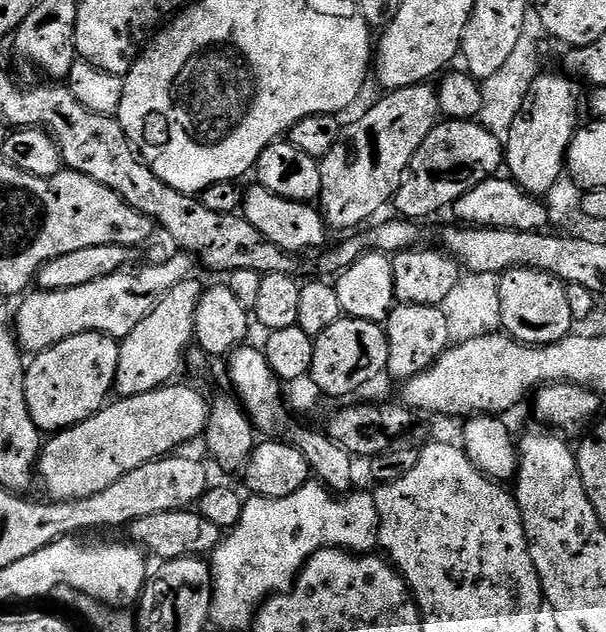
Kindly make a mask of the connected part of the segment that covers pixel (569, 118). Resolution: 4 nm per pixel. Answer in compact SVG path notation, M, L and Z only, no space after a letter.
M539 73L528 91L528 96L525 97L525 103L521 107L516 121L505 134L506 174L529 195L545 197L549 193L549 189L553 189L553 185L557 185L557 181L564 178L567 150L581 123L579 120L579 91L574 85L576 86L566 74L545 75L545 73Z

